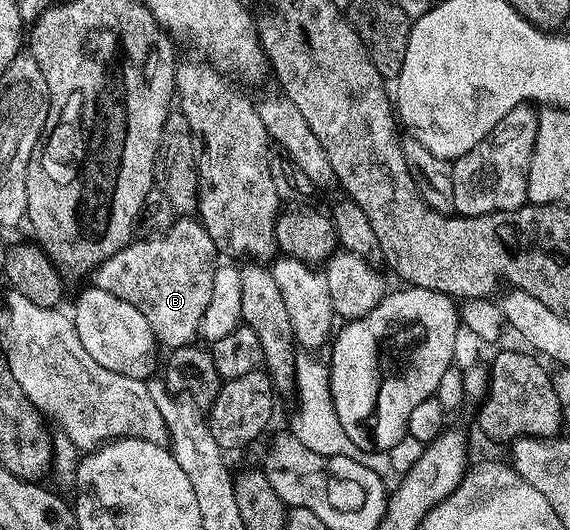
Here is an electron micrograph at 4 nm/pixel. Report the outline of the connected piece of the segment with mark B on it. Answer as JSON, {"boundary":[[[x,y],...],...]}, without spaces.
{"boundary":[[[192,217],[177,218],[171,229],[163,235],[143,238],[127,243],[118,253],[114,253],[114,257],[102,261],[94,271],[95,286],[114,293],[114,297],[134,305],[134,309],[138,309],[138,313],[146,317],[150,329],[156,335],[157,344],[164,346],[165,343],[165,348],[168,349],[191,344],[195,340],[192,338],[200,335],[206,305],[210,305],[214,289],[214,273],[218,266],[216,242],[210,237],[210,233],[206,233],[203,223]]]}

